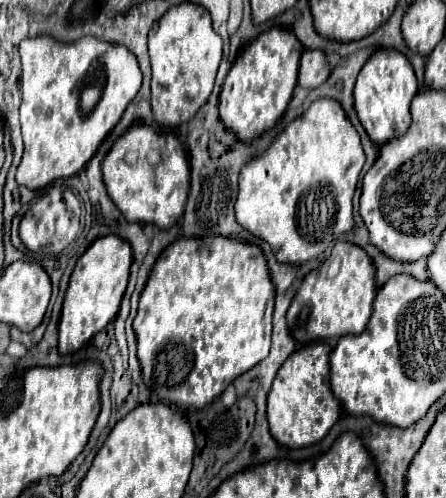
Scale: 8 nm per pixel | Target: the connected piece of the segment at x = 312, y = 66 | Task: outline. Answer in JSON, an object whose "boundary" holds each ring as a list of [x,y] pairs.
{"boundary":[[[321,49],[303,51],[301,65],[299,65],[299,85],[305,89],[317,89],[323,85],[331,75],[331,67],[327,63],[325,53]]]}

